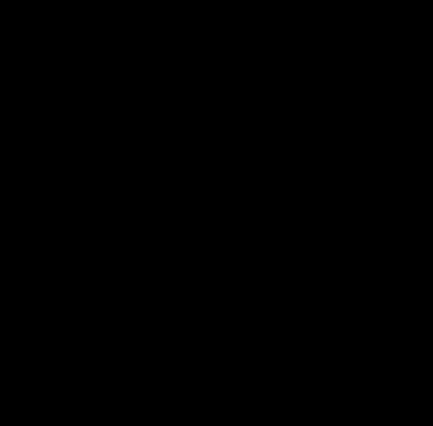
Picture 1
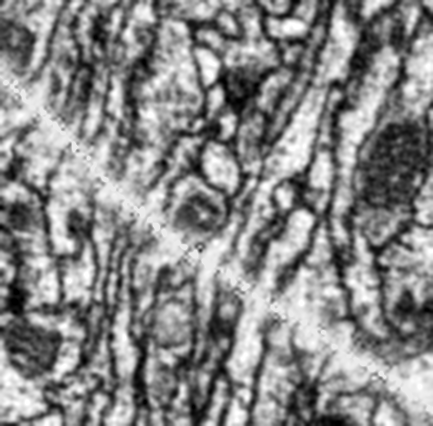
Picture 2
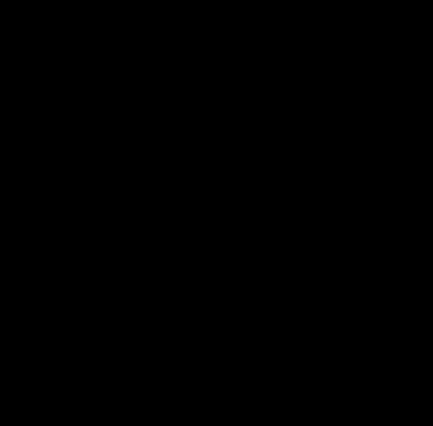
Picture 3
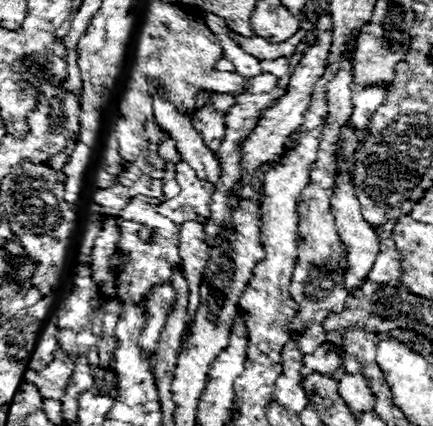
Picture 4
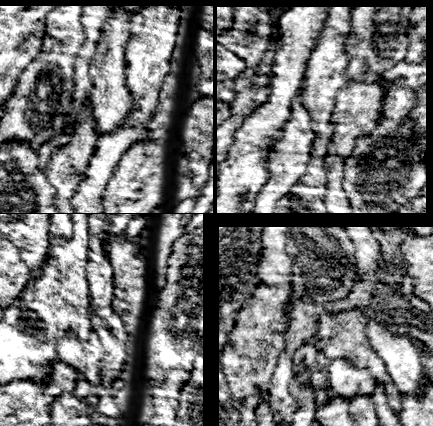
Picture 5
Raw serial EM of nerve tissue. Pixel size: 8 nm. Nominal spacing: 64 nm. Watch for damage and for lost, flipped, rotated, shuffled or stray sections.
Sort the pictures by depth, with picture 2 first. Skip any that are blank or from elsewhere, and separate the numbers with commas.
2, 4, 5

